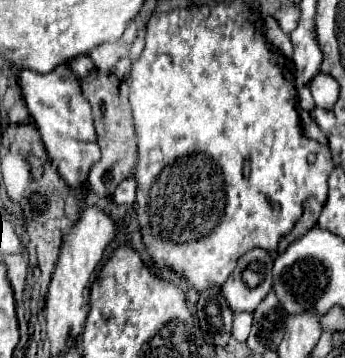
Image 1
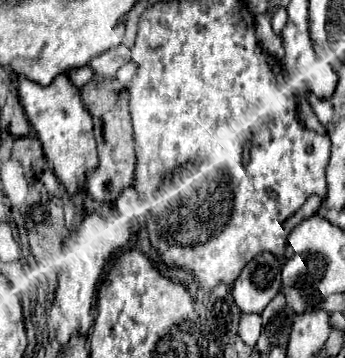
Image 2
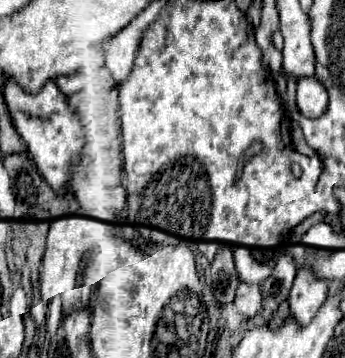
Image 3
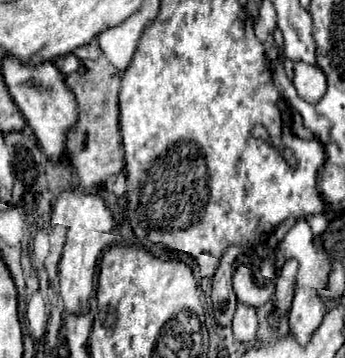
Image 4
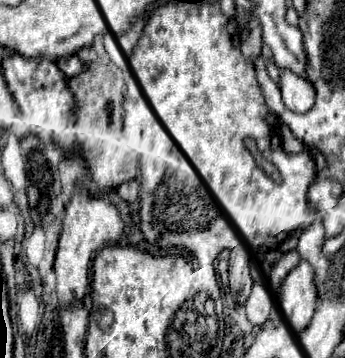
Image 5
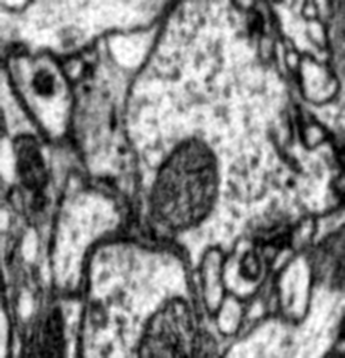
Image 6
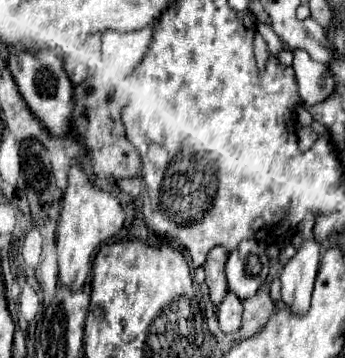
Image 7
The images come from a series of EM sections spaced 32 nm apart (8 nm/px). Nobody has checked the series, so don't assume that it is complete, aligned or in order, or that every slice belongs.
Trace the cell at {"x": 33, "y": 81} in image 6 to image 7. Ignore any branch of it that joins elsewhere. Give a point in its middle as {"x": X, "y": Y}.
{"x": 40, "y": 78}

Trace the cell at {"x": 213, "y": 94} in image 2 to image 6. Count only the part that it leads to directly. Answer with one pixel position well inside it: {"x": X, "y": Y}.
{"x": 219, "y": 149}

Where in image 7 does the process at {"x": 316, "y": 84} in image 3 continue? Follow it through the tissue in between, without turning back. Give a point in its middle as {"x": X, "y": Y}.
{"x": 316, "y": 83}

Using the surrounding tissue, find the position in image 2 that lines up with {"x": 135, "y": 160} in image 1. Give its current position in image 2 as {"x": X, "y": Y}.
{"x": 136, "y": 170}

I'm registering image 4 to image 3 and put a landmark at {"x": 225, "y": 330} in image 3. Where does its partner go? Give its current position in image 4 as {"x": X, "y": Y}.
{"x": 224, "y": 356}

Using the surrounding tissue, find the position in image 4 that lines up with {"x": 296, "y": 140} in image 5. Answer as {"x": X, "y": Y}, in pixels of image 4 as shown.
{"x": 308, "y": 127}

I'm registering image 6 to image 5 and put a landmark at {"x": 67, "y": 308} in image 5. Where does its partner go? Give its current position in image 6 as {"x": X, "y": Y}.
{"x": 63, "y": 305}

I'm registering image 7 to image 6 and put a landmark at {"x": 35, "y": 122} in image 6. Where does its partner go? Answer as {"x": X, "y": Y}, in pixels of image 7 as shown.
{"x": 39, "y": 124}

